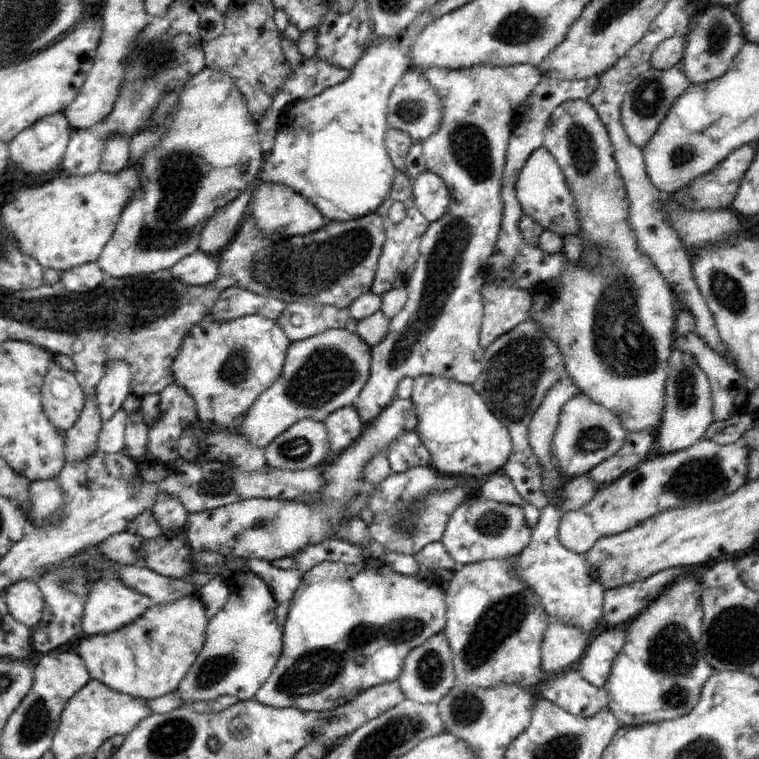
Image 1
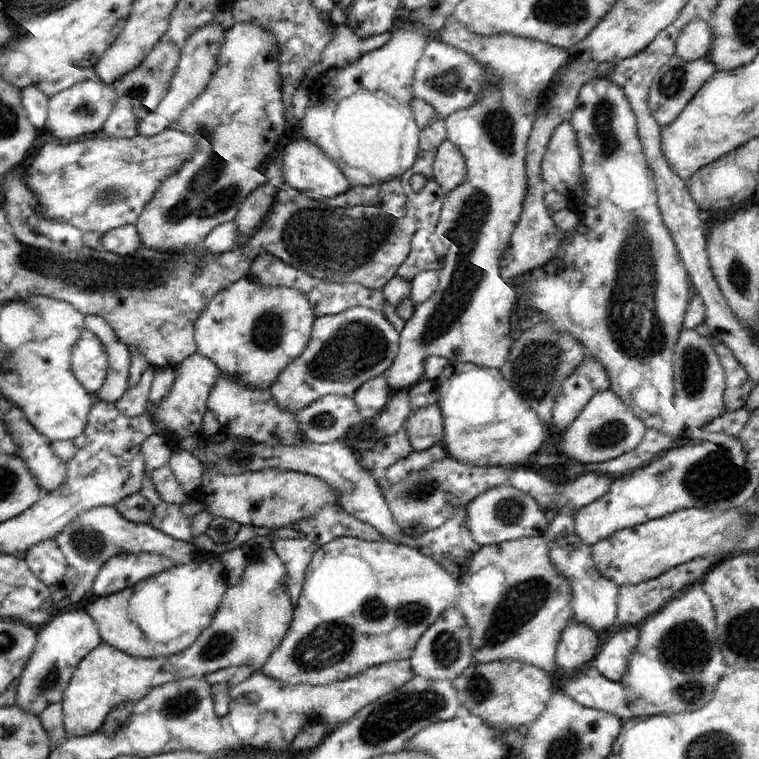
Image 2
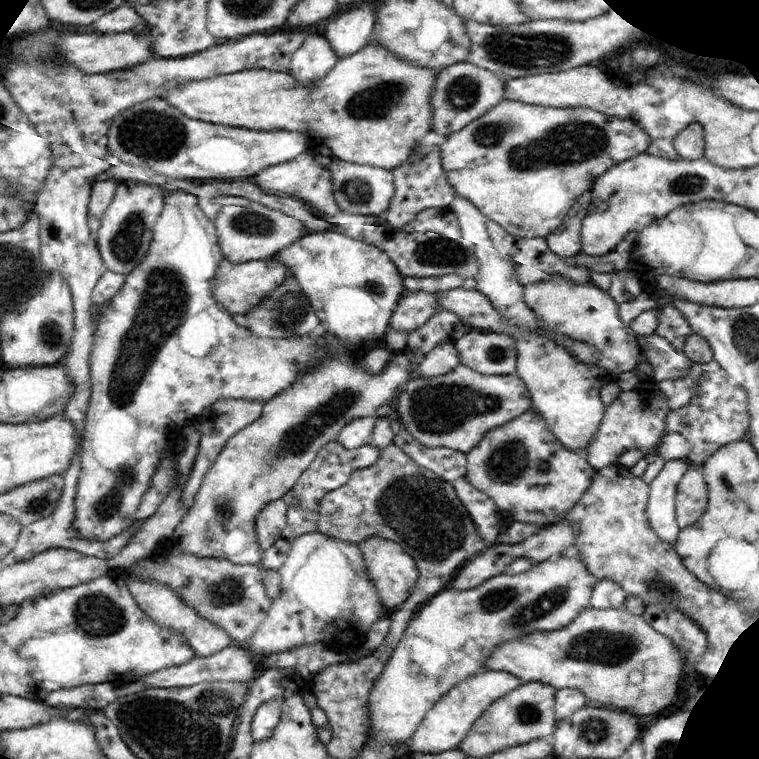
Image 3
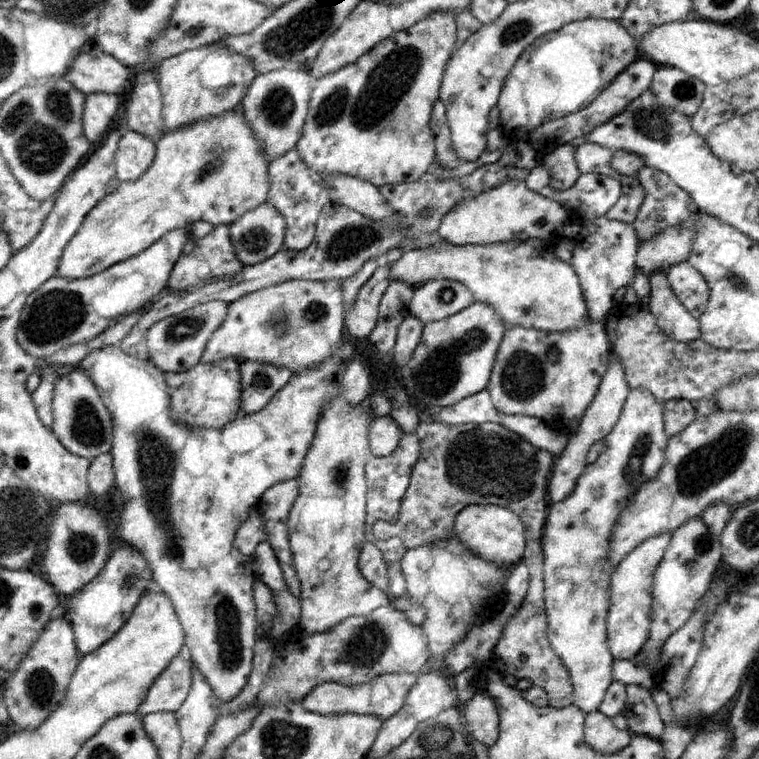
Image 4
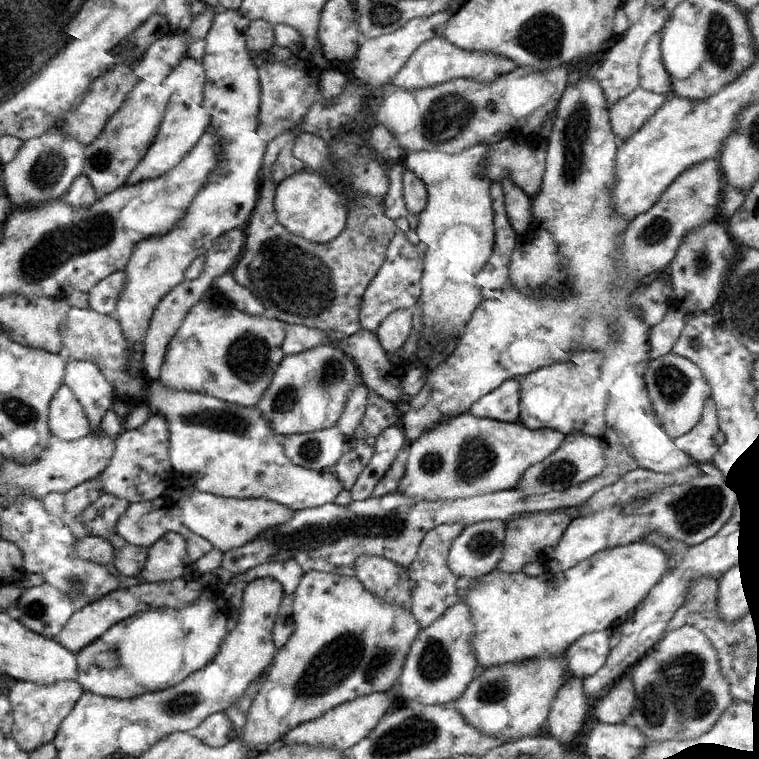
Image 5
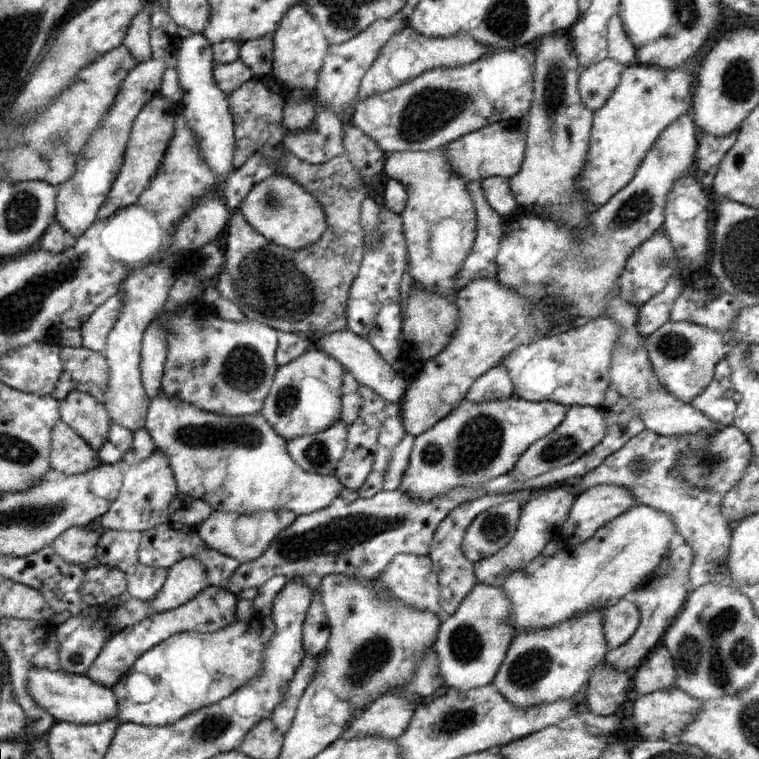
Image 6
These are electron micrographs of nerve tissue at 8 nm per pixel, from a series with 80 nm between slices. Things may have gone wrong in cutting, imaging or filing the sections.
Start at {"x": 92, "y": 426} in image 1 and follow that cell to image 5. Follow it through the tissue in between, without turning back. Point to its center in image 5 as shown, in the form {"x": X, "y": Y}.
{"x": 96, "y": 393}

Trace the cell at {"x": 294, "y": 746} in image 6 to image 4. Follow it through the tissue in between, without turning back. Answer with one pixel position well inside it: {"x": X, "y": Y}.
{"x": 370, "y": 119}

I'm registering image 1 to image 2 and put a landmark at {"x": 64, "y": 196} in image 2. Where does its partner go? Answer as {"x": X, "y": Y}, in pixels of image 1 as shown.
{"x": 29, "y": 237}

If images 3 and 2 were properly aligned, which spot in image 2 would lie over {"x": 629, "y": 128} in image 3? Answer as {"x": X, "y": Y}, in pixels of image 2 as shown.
{"x": 285, "y": 680}

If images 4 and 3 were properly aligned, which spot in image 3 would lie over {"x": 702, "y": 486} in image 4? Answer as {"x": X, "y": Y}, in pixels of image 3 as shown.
{"x": 579, "y": 661}

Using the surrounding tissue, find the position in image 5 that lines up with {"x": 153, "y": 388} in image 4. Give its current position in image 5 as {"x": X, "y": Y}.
{"x": 609, "y": 418}

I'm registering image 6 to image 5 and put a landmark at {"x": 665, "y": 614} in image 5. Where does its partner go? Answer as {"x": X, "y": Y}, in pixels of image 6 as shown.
{"x": 686, "y": 572}

